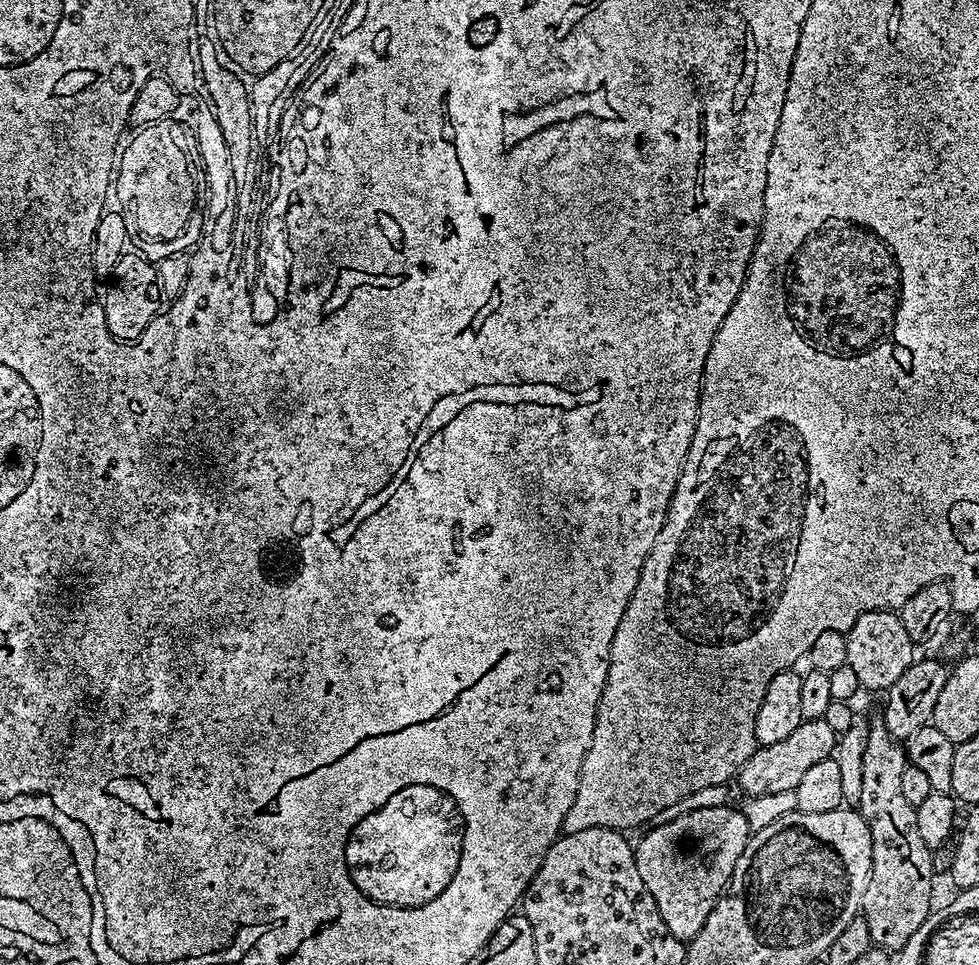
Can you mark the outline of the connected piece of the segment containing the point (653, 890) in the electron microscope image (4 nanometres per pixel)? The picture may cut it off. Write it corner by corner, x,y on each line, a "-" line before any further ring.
696,808
685,816
676,816
665,824
659,824
655,825
657,828
648,836
648,848
644,844
635,845
638,874
644,876
644,885
658,906
658,914
662,914
662,922
666,922
666,930
670,930
674,938
687,942
693,940
698,930
704,928
710,910
728,888
734,866
738,858
742,858
750,829
743,811
736,809
735,812
732,808

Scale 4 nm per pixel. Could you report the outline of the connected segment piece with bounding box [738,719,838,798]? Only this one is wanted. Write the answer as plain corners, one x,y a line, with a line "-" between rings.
801,720
798,730
793,730
782,742
761,744
755,752
746,758
740,768
738,781
745,797
795,793
798,782
802,782
806,770
817,762
829,759
835,753
838,734
830,730
830,725
823,720

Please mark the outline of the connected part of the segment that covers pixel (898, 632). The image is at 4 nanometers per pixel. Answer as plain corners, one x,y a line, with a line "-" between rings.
880,609
862,613
854,626
848,629
845,637
846,663
853,669
865,691
886,692
916,659
916,645
902,626
899,615
892,610

